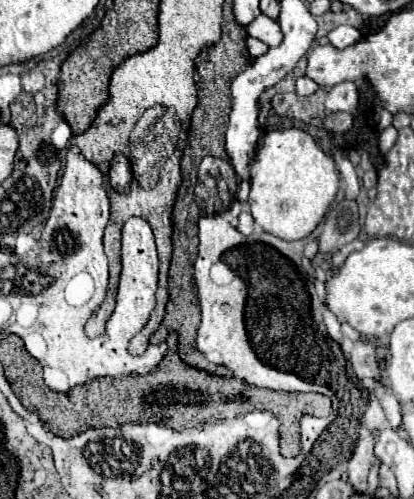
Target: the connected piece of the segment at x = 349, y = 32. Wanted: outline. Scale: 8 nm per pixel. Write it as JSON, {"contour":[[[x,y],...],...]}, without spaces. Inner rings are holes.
{"contour":[[[339,25],[337,29],[333,29],[327,39],[337,47],[337,49],[345,49],[347,45],[353,45],[355,41],[359,41],[361,31],[351,27],[351,25]]]}

